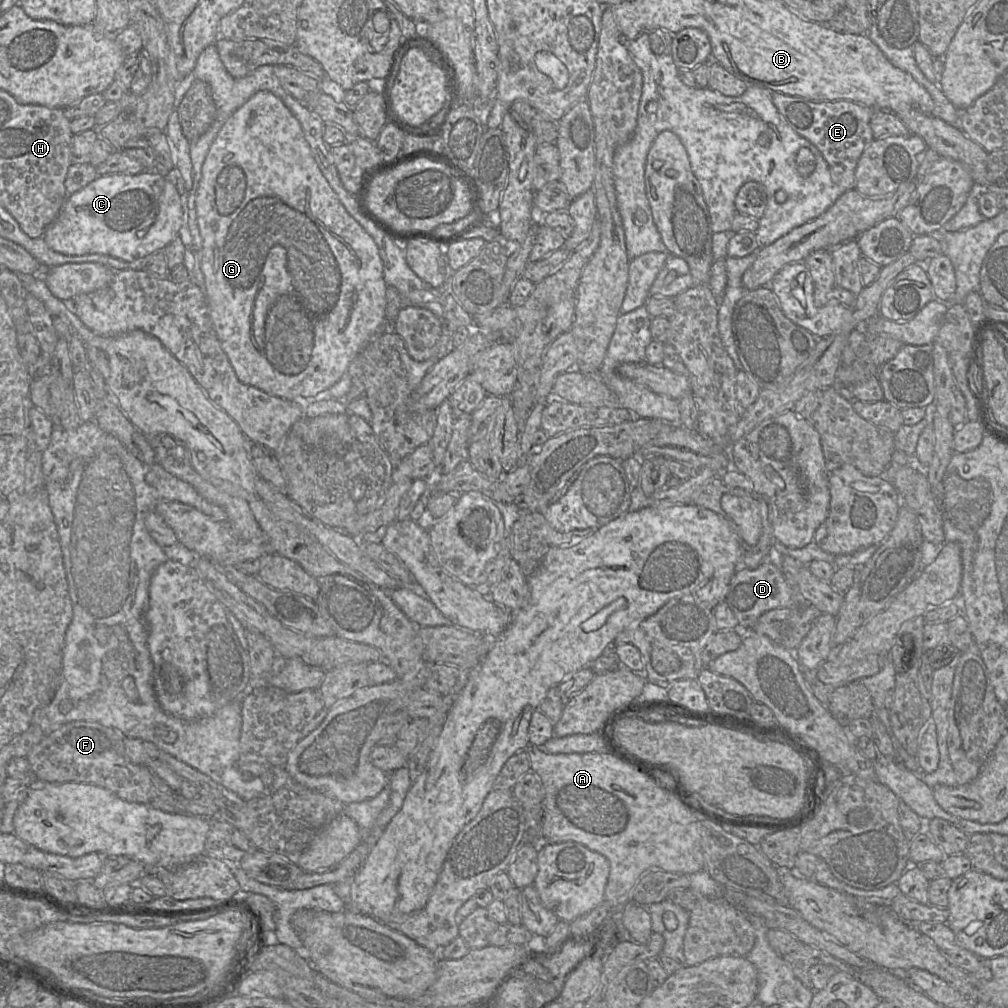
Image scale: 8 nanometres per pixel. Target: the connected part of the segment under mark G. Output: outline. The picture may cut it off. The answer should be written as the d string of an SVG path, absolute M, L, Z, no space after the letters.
M272 92L255 93L218 131L202 165L195 211L202 238L200 265L210 317L221 347L242 383L286 400L313 397L338 382L365 345L379 332L384 332L387 284L377 245L340 202L317 165L299 121Z

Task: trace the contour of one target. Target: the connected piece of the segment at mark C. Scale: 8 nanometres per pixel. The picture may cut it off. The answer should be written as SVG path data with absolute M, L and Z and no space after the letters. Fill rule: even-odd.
M144 170L139 174L114 173L108 175L100 175L94 181L92 181L79 191L75 192L72 195L68 195L56 219L47 227L42 237L49 248L61 254L104 254L124 261L134 261L136 259L146 257L154 252L164 251L165 247L179 235L179 232L183 225L185 225L185 214L182 207L182 197L178 192L176 186L165 176L162 176L161 174L154 171ZM161 183L162 187L160 189L160 192L156 192L154 188L155 185L157 186Z

